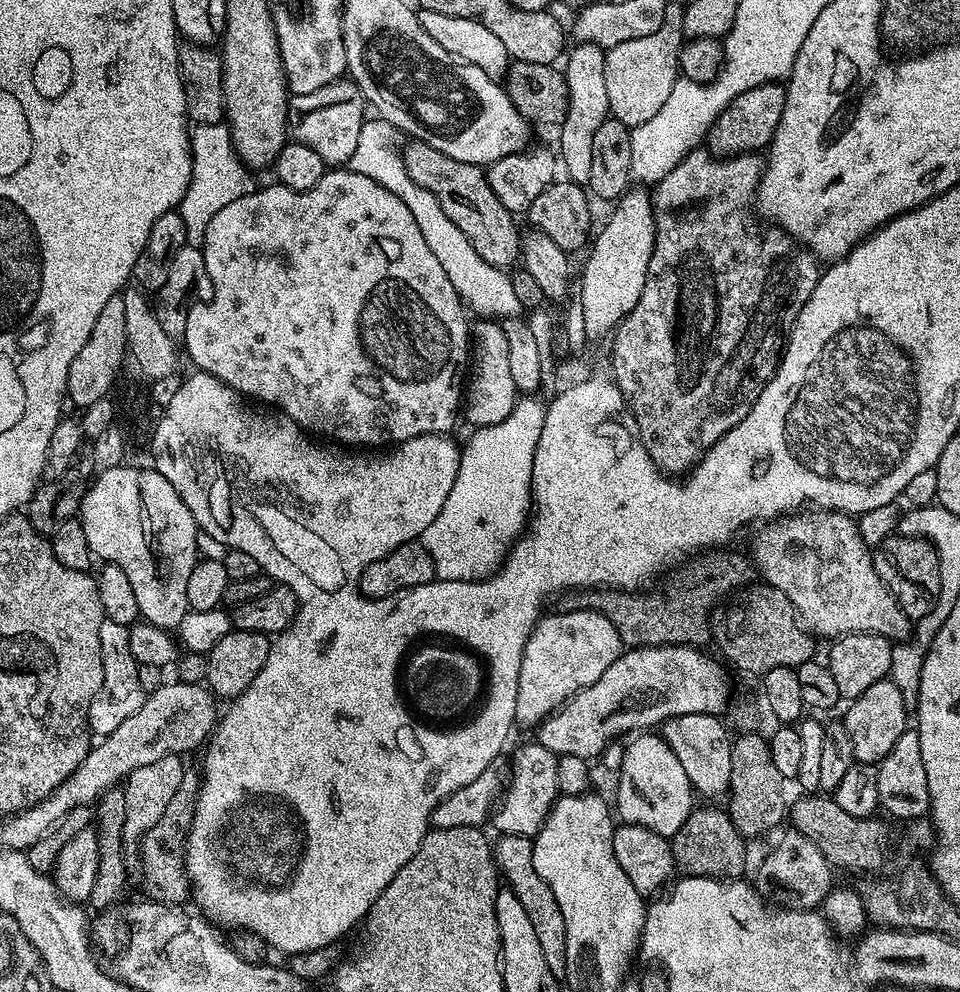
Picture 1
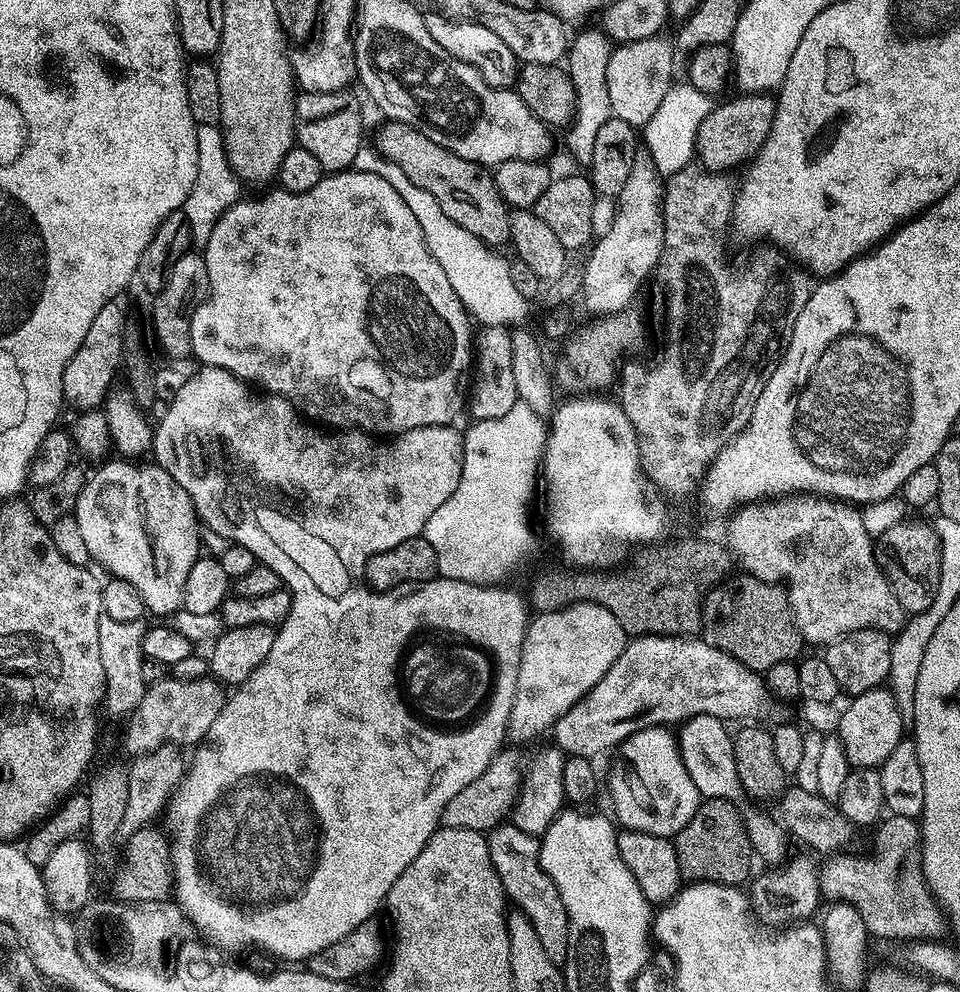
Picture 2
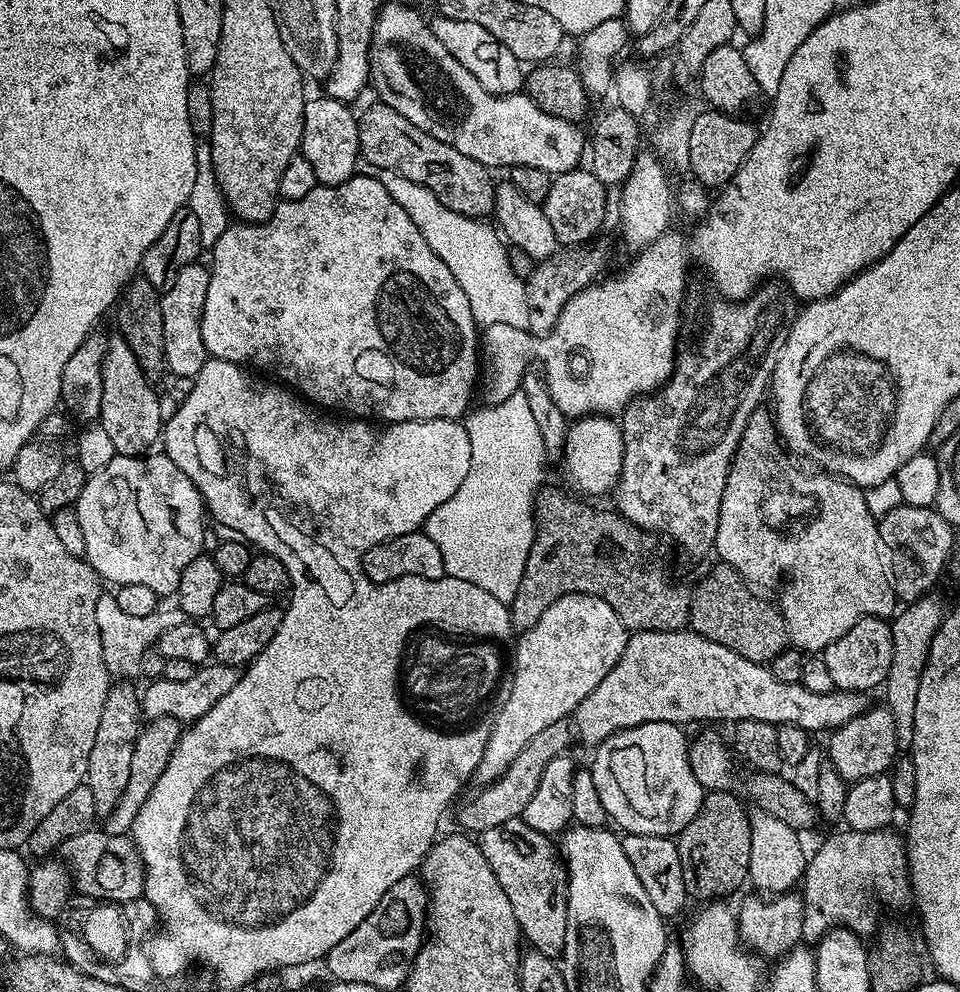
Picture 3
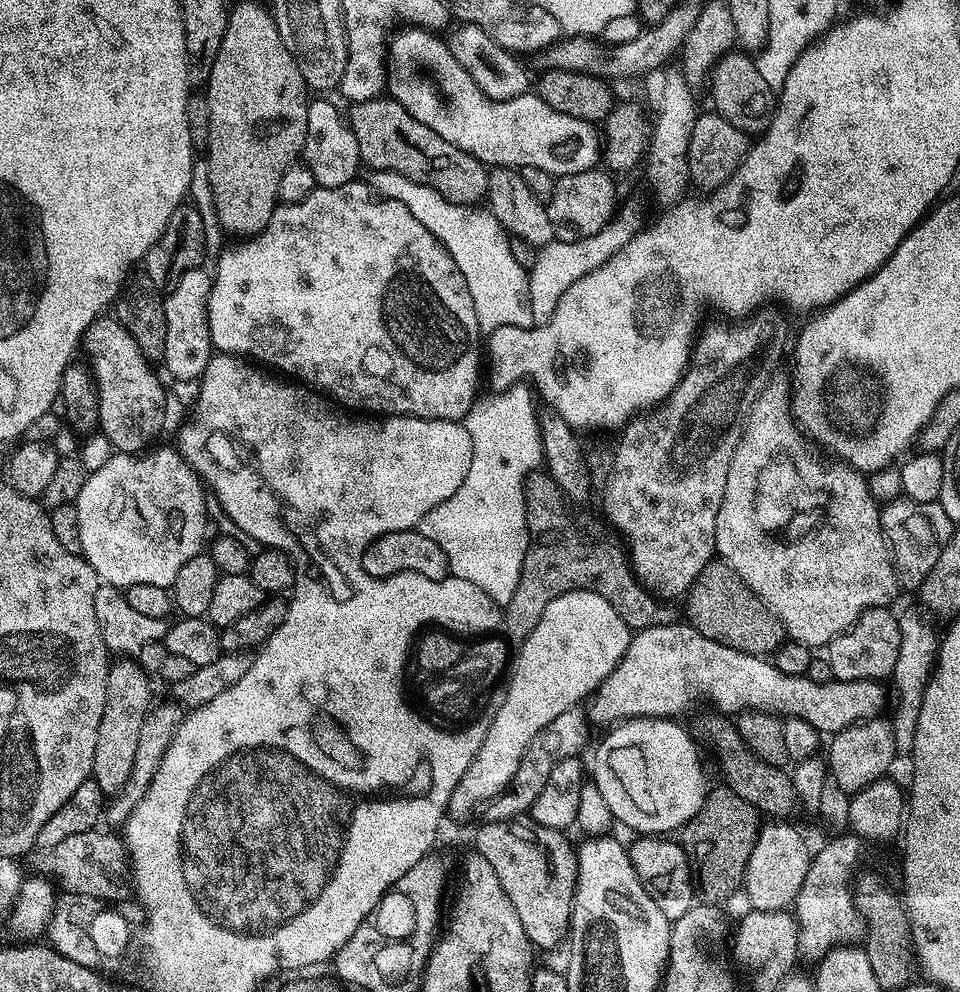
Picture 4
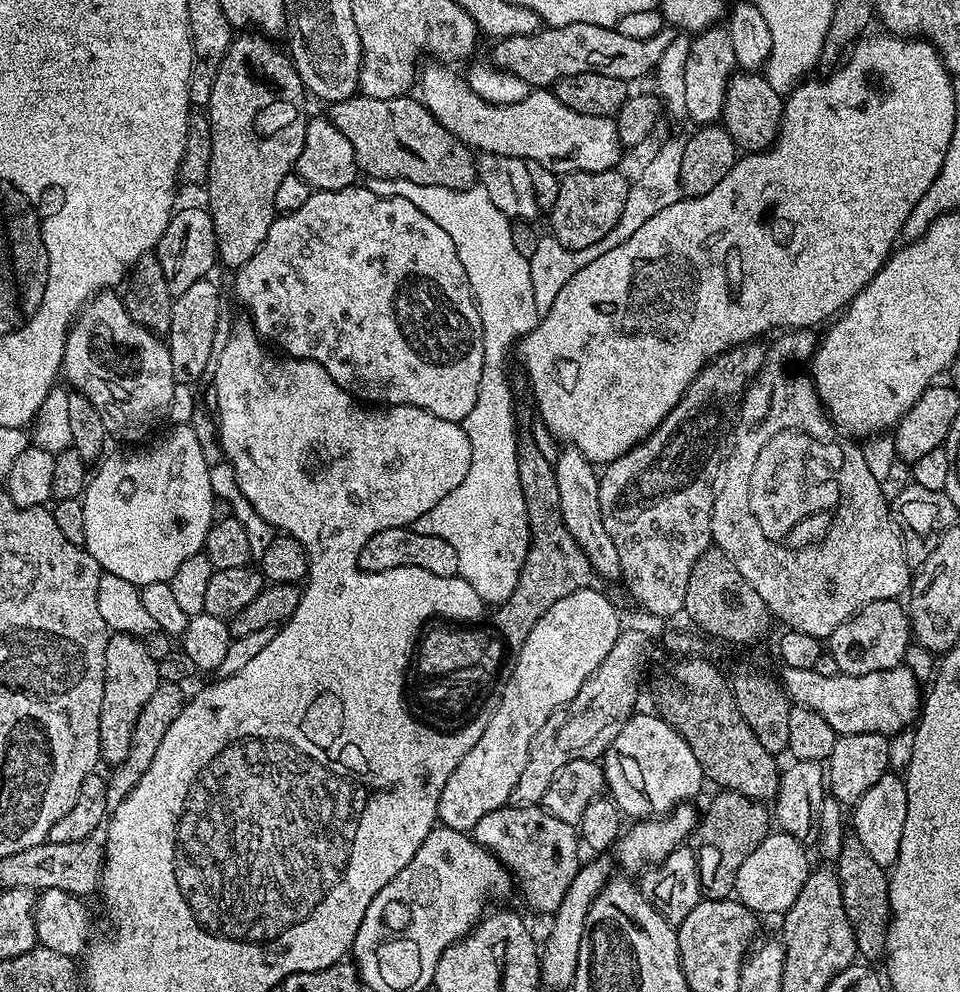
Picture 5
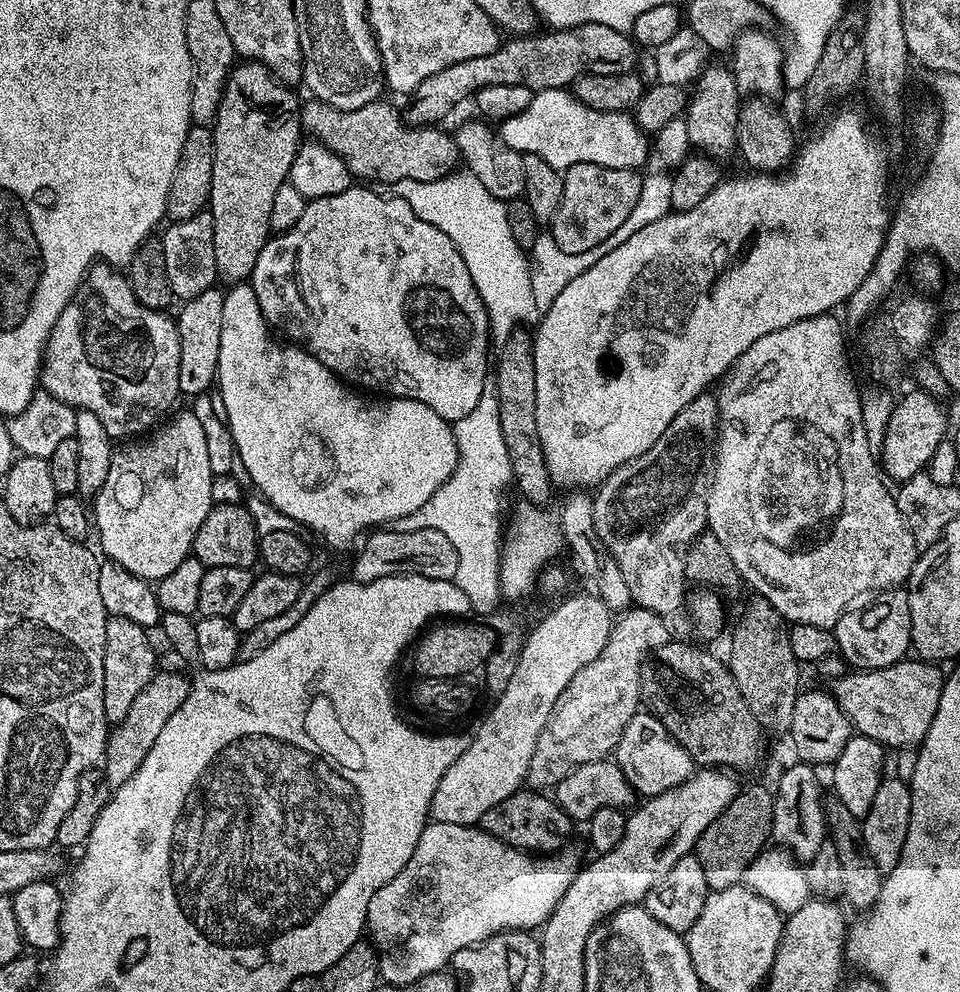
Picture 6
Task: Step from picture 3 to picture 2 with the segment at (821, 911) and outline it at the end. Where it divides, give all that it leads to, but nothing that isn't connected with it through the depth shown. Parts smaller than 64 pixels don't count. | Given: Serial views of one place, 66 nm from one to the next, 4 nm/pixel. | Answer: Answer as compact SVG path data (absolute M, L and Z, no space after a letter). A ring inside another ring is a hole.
M889 815L874 831L870 853L840 850L821 861L817 871L821 897L828 902L851 902L875 939L912 939L912 942L935 939L944 916L924 880L919 823Z

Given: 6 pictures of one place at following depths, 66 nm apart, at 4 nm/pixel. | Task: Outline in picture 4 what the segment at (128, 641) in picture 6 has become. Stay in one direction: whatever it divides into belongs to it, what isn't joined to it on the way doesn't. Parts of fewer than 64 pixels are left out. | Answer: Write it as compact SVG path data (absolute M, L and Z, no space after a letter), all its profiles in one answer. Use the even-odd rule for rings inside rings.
M120 658L111 665L106 678L106 706L102 706L102 722L98 722L98 739L94 742L94 762L92 763L91 779L98 782L98 786L105 794L115 794L122 790L126 778L134 770L134 754L138 750L138 738L142 731L142 722L148 717L153 707L152 684L149 673L145 672L135 659Z

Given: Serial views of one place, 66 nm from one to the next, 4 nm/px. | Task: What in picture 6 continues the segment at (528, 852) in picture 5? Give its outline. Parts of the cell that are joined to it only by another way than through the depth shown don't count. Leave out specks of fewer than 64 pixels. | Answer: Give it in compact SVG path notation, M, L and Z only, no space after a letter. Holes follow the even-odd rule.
M521 790L490 806L490 810L482 814L479 827L494 838L520 848L523 852L551 854L569 843L568 835L574 828L574 821L558 807L551 795L540 790Z

